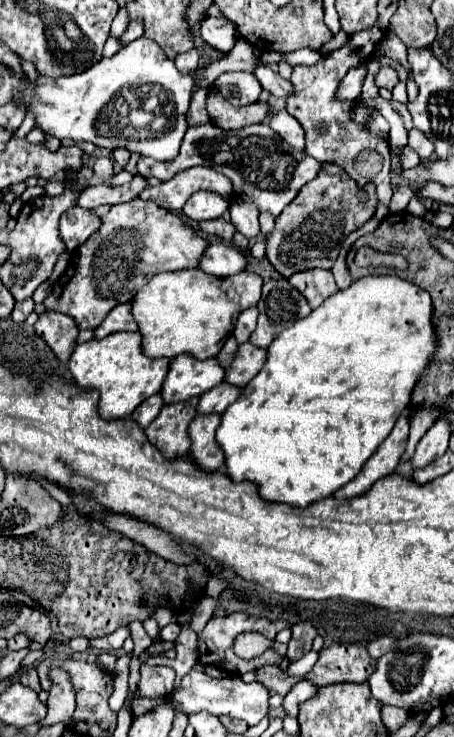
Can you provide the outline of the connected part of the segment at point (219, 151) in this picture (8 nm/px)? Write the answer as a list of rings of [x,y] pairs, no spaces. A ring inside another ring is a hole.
[[[212,122],[188,128],[188,138],[184,138],[176,160],[160,162],[140,156],[138,164],[142,176],[154,176],[160,180],[170,180],[174,174],[186,168],[204,164],[228,176],[238,198],[256,204],[260,212],[270,212],[272,216],[278,216],[284,206],[296,198],[300,188],[316,178],[320,170],[318,160],[314,160],[306,152],[296,152],[294,148],[290,148],[268,124],[252,124],[240,130],[220,130],[218,126],[212,126]]]

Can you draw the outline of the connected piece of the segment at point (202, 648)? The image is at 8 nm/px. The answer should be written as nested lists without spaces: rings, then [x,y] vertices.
[[[232,612],[232,614],[228,614],[228,616],[214,616],[214,618],[206,624],[206,628],[200,632],[200,636],[198,636],[198,662],[200,662],[202,666],[216,666],[216,668],[220,668],[220,670],[226,670],[226,672],[232,674],[232,676],[242,676],[242,674],[250,672],[250,670],[258,670],[260,666],[266,666],[266,664],[282,664],[284,658],[282,658],[274,648],[268,648],[262,656],[258,656],[258,658],[254,658],[254,660],[240,660],[240,658],[234,654],[234,650],[232,650],[232,642],[234,642],[234,638],[236,638],[240,632],[260,632],[260,634],[264,634],[266,638],[274,640],[274,636],[276,636],[282,628],[287,627],[291,627],[288,621],[284,622],[282,619],[270,621],[267,618],[260,618],[260,616],[250,616],[250,614],[246,614],[246,612]]]

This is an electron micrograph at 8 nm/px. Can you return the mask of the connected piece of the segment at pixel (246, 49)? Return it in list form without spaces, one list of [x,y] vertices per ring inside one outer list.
[[[240,38],[240,42],[234,44],[234,48],[224,54],[220,60],[212,62],[206,70],[198,70],[196,80],[202,80],[200,86],[212,86],[212,82],[218,78],[218,74],[230,72],[230,70],[248,70],[252,72],[260,62],[254,56],[254,48],[250,42]]]

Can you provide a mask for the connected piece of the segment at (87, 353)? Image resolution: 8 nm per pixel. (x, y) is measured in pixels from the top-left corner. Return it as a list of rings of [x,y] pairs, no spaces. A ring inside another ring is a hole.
[[[118,332],[108,338],[94,338],[78,344],[70,358],[70,372],[78,386],[96,388],[100,392],[100,414],[106,420],[128,418],[146,398],[160,392],[160,382],[168,374],[168,358],[148,358],[142,352],[140,332]]]

